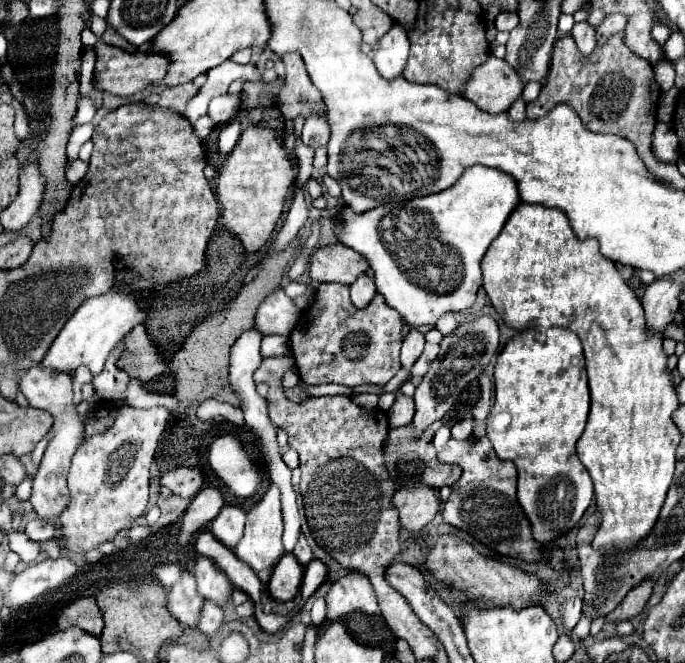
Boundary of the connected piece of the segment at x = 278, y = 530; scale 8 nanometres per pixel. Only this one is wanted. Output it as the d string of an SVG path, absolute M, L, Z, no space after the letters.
M271 484L262 497L262 501L252 507L246 515L246 531L240 543L234 547L234 553L238 559L248 563L254 571L262 571L266 567L274 567L280 557L284 555L282 547L282 509L280 509L280 491L277 486Z

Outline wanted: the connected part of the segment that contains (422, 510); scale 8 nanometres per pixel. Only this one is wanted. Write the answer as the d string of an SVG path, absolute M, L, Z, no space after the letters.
M424 483L414 489L398 489L392 497L392 503L400 511L402 527L410 531L420 531L424 525L428 525L442 505L436 489L426 487Z

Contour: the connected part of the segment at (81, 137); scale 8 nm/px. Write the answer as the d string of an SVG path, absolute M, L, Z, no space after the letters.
M85 123L74 127L74 131L72 131L72 135L70 135L70 141L68 141L66 148L68 161L73 161L73 159L78 157L82 143L91 140L93 132L94 125L92 123Z

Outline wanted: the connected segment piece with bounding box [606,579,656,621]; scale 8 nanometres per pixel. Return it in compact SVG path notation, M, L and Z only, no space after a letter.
M644 579L640 585L636 585L624 597L624 601L610 615L606 615L606 619L610 619L610 621L622 621L622 619L636 617L644 609L644 605L648 603L648 599L650 599L650 595L654 591L654 585L656 585L654 579Z

